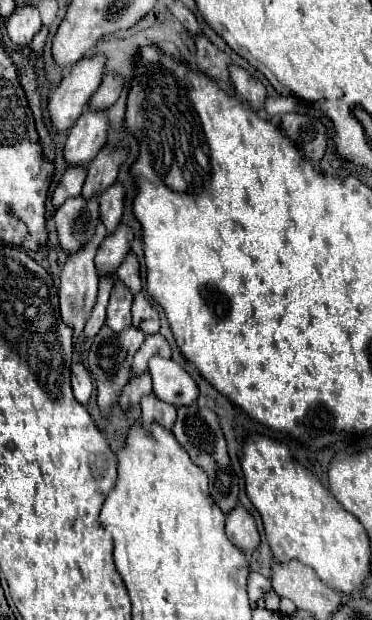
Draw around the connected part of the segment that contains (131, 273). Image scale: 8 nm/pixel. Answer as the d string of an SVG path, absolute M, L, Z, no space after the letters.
M129 252L129 254L125 256L125 260L123 260L123 264L119 266L119 270L115 272L115 276L117 276L121 282L125 282L125 286L127 286L133 294L137 294L137 292L141 290L139 260L137 260L137 256L135 256L133 252Z

